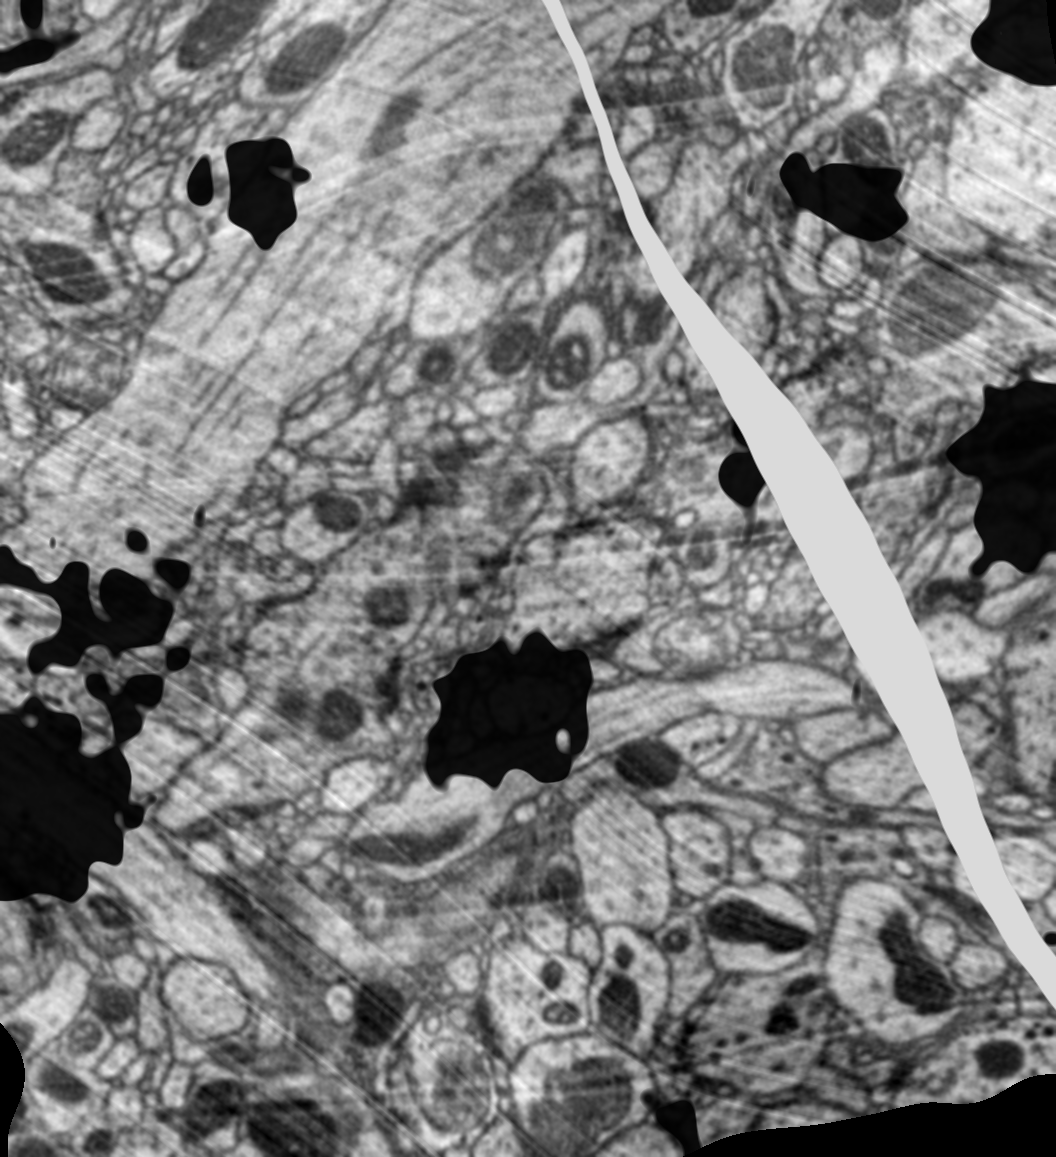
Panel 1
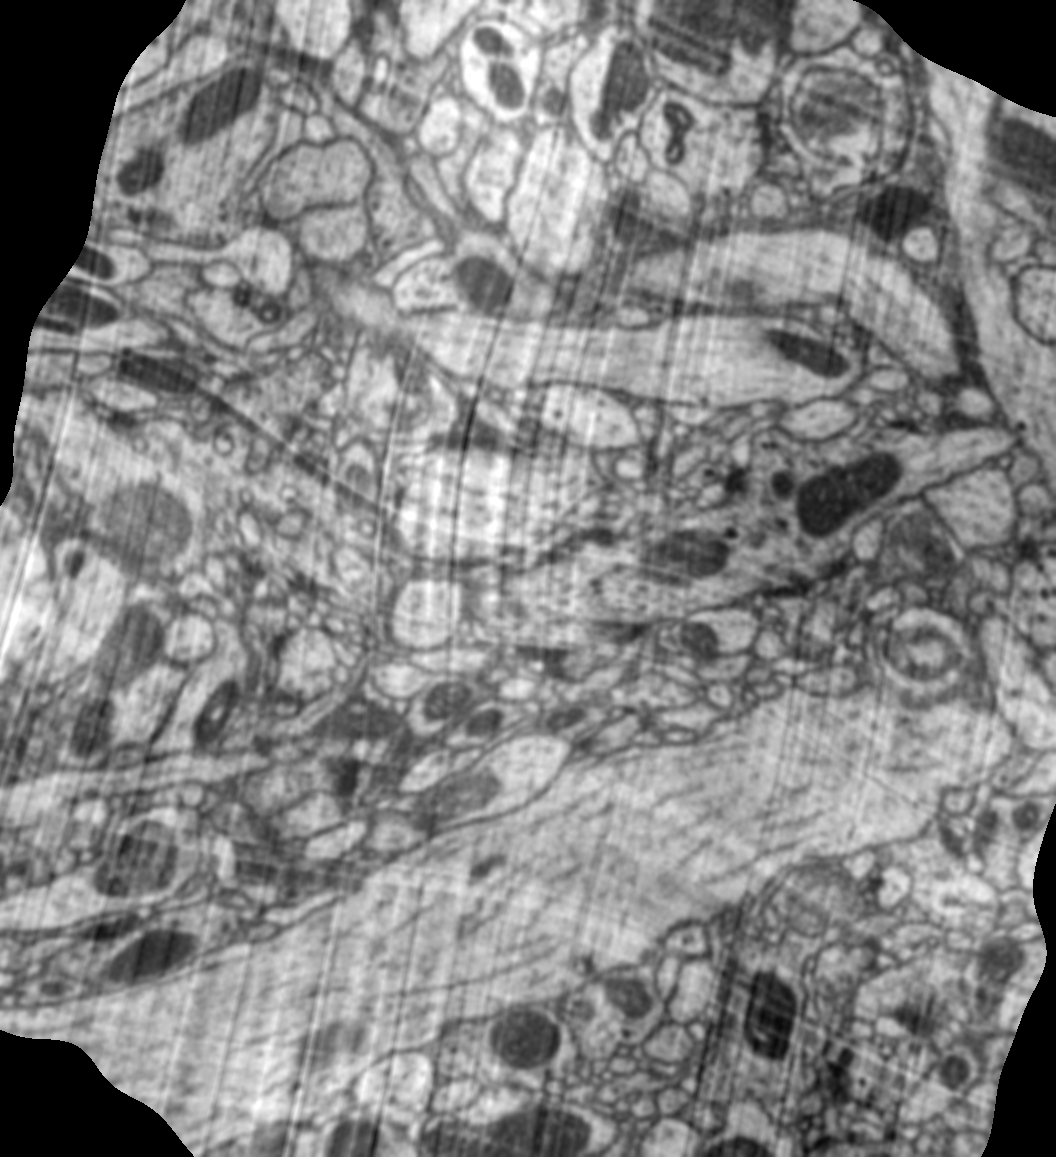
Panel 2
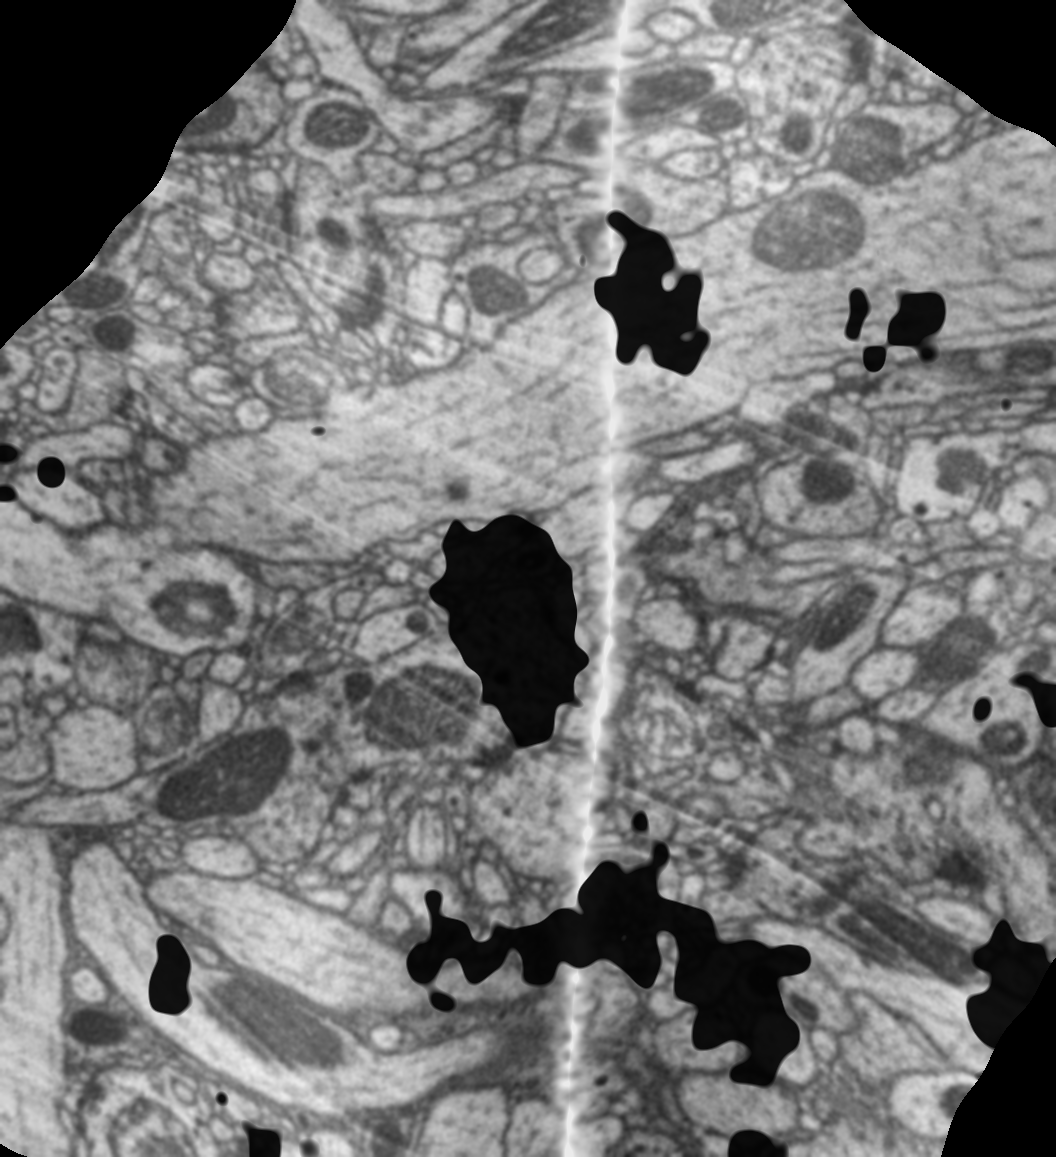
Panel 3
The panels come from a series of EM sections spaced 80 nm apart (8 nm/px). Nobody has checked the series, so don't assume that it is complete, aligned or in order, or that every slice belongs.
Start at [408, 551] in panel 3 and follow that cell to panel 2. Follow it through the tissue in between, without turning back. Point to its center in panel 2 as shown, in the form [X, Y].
[694, 716]

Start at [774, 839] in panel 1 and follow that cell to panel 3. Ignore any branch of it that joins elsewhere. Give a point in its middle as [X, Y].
[592, 1143]

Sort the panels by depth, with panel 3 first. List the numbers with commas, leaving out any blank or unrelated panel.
3, 2, 1

